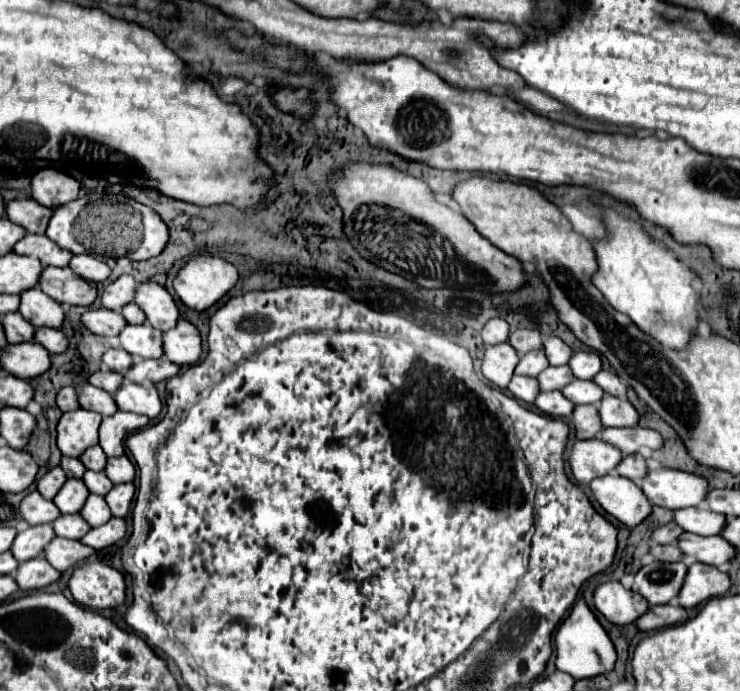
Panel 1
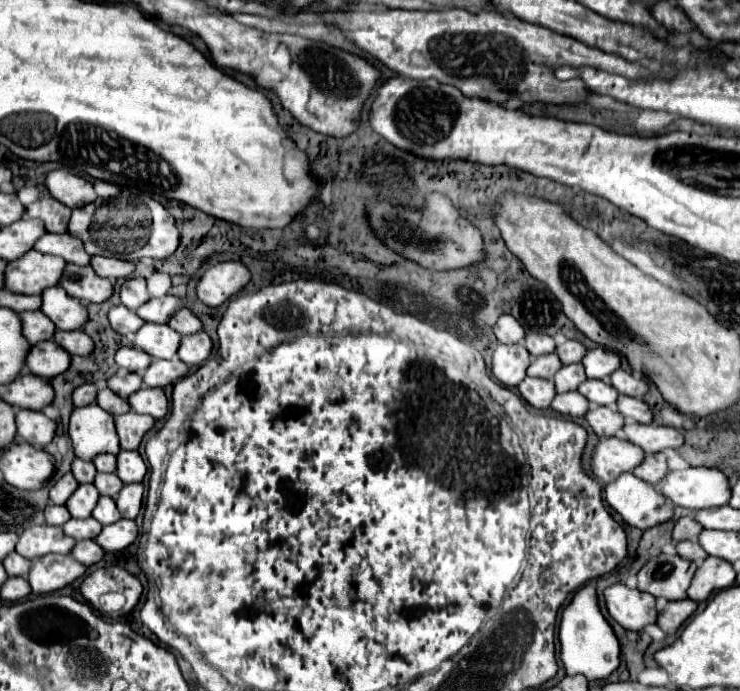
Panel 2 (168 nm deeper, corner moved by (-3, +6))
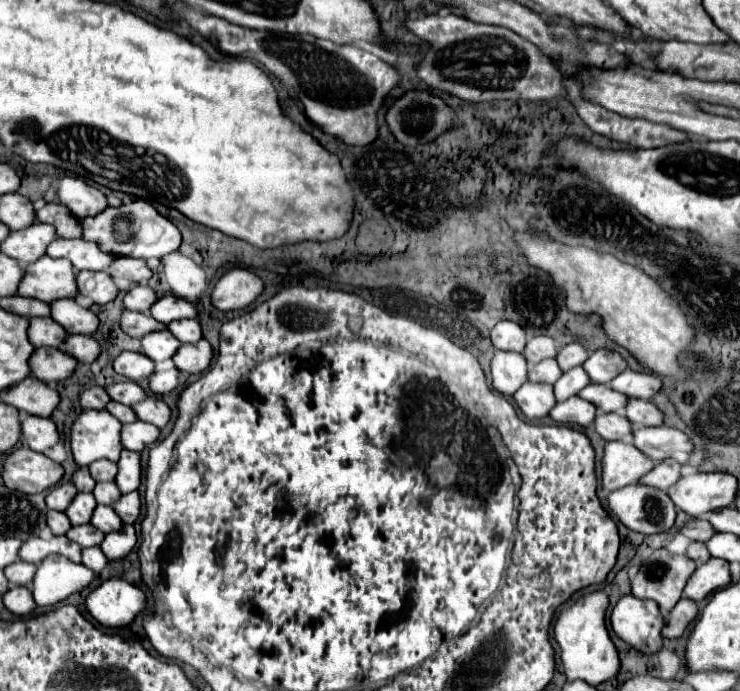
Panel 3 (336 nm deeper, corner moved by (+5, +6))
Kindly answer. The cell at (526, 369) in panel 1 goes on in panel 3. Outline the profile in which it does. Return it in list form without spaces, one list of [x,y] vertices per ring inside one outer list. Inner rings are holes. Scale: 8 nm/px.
[[[553,358],[541,360],[539,364],[535,364],[535,366],[529,368],[529,380],[531,382],[547,382],[547,384],[553,384],[561,374],[563,372],[561,372],[557,360],[553,360]]]

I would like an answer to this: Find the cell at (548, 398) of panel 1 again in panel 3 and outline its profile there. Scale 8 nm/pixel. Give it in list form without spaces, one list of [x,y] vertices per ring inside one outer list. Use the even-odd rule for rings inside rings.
[[[571,396],[569,400],[557,402],[557,404],[553,406],[553,410],[549,412],[549,416],[551,416],[555,422],[561,422],[561,424],[587,426],[587,424],[593,422],[595,412],[597,412],[597,408],[595,408],[591,402],[585,402],[585,400],[579,398],[579,396]]]

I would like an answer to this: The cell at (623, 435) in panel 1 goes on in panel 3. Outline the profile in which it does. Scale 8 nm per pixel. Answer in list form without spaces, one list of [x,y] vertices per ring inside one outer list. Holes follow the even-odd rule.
[[[659,426],[659,428],[635,428],[631,432],[633,446],[637,446],[645,456],[651,460],[663,460],[671,456],[671,452],[691,452],[693,444],[691,440],[675,428]]]

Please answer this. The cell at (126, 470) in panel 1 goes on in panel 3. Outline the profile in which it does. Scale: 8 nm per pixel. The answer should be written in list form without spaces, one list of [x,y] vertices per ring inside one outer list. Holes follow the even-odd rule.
[[[123,450],[121,458],[117,462],[119,472],[117,472],[117,486],[123,494],[133,492],[139,488],[141,484],[141,464],[139,464],[139,454],[131,452],[131,450]]]

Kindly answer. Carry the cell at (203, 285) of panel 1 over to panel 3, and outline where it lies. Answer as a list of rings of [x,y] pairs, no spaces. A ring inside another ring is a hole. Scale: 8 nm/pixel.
[[[227,270],[211,290],[211,304],[217,310],[239,310],[249,306],[263,292],[263,282],[249,270]]]

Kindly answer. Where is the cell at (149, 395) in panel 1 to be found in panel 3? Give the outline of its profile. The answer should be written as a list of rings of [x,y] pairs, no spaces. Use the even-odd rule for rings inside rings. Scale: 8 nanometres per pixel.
[[[149,396],[145,400],[141,400],[141,404],[133,404],[131,406],[133,412],[137,414],[139,420],[145,420],[157,428],[163,428],[169,418],[171,418],[171,410],[169,406],[161,400],[161,398],[155,398],[155,396]]]

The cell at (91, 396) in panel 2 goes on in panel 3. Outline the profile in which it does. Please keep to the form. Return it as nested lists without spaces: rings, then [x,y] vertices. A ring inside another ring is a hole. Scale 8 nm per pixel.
[[[91,386],[91,388],[83,390],[81,396],[79,396],[79,402],[81,402],[81,408],[83,408],[83,410],[87,410],[87,408],[101,410],[101,408],[105,408],[105,404],[107,404],[109,400],[111,400],[111,398],[107,396],[105,388],[101,388],[101,386]]]

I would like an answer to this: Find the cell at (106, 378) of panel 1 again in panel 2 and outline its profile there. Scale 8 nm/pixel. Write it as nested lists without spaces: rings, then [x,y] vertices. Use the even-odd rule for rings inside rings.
[[[119,372],[119,374],[115,374],[113,378],[107,380],[107,386],[109,386],[115,394],[119,394],[121,398],[127,400],[131,394],[135,394],[135,392],[143,386],[143,380],[141,380],[139,374]]]

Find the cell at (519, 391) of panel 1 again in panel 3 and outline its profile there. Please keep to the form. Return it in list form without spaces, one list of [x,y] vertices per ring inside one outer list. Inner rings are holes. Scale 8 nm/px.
[[[525,382],[517,394],[513,394],[517,406],[521,408],[521,412],[529,418],[543,418],[549,414],[549,410],[555,404],[555,396],[553,396],[553,386],[551,384],[533,384],[533,382]]]

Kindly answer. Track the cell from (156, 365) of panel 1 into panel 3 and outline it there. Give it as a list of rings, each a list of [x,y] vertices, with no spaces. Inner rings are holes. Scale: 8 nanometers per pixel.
[[[171,368],[171,370],[155,370],[149,376],[149,388],[155,394],[163,394],[163,392],[169,392],[173,388],[183,386],[185,380],[187,380],[187,374],[183,376],[181,370],[177,370],[177,368]]]

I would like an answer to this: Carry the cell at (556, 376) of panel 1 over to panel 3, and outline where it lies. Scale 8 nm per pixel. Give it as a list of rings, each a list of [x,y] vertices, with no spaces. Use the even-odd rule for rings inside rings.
[[[581,366],[571,368],[567,372],[563,372],[563,376],[557,380],[557,384],[553,384],[553,392],[557,400],[567,400],[569,396],[575,396],[581,388],[585,388],[591,382],[591,378],[585,374],[585,370]]]

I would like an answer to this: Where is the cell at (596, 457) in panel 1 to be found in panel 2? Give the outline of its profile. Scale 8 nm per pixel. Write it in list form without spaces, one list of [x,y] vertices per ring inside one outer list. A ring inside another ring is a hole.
[[[613,436],[597,444],[591,466],[595,476],[601,482],[609,484],[621,474],[635,470],[643,460],[645,460],[645,452],[641,448],[637,448],[629,440]]]

